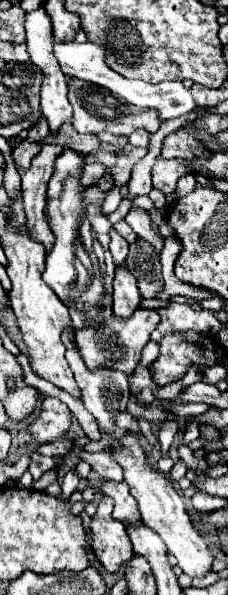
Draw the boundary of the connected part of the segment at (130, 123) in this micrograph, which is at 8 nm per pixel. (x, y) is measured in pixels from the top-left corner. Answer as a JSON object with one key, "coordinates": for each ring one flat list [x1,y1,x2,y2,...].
{"coordinates":[[66,77,66,85,68,85,68,99,72,103,74,115,72,115,72,125,78,133,100,133,100,131,110,131,114,135,130,135,132,131,144,127,150,133,156,133,156,129,160,127,160,119,156,111,150,109,140,109,134,107,126,101,116,99,110,93,110,99,106,95,106,89,100,89,92,83,86,83,82,79,74,79,74,77]]}

